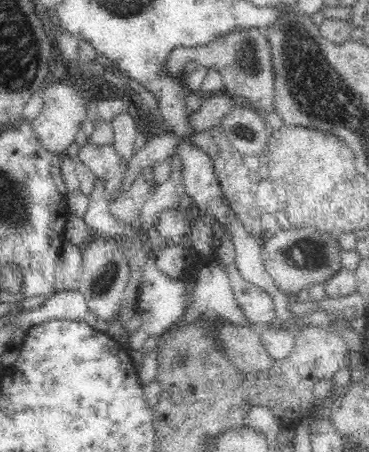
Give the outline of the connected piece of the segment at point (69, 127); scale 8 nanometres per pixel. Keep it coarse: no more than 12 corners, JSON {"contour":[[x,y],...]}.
{"contour":[[67,81],[45,90],[31,121],[39,142],[62,156],[87,122],[85,88]]}

